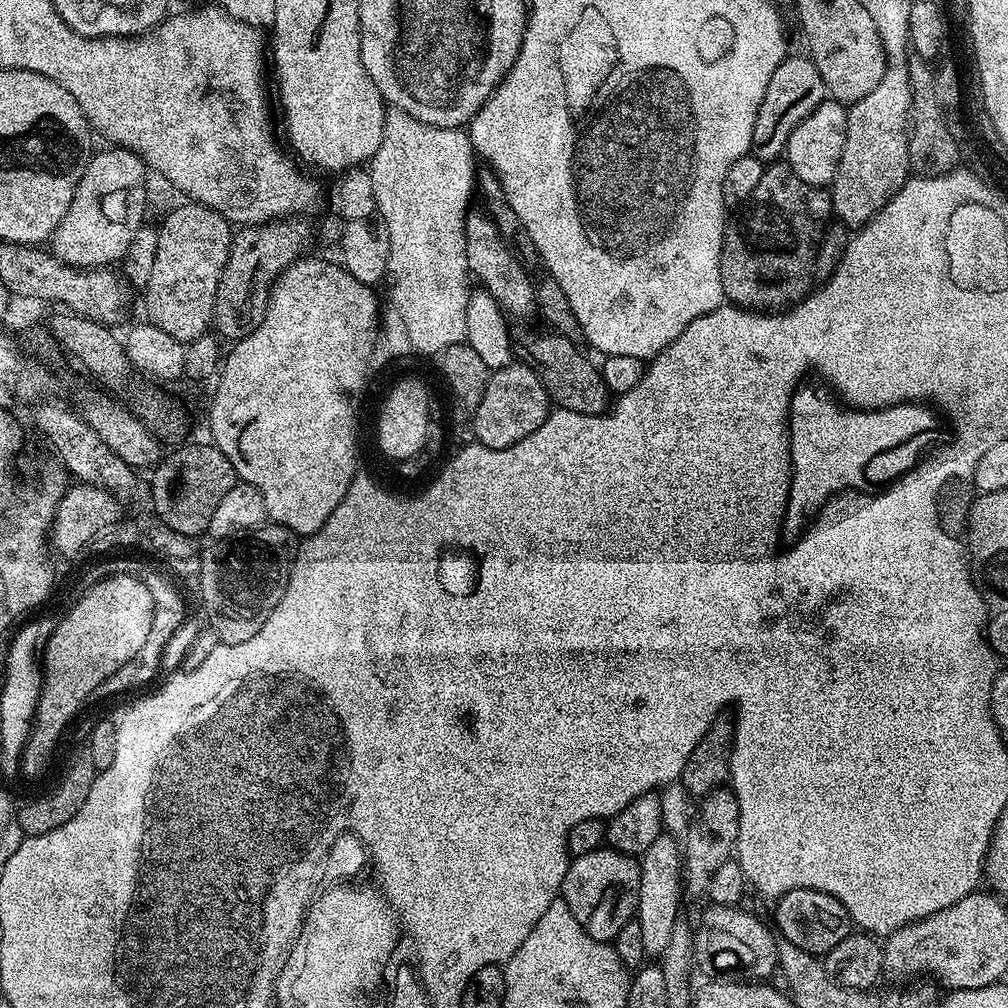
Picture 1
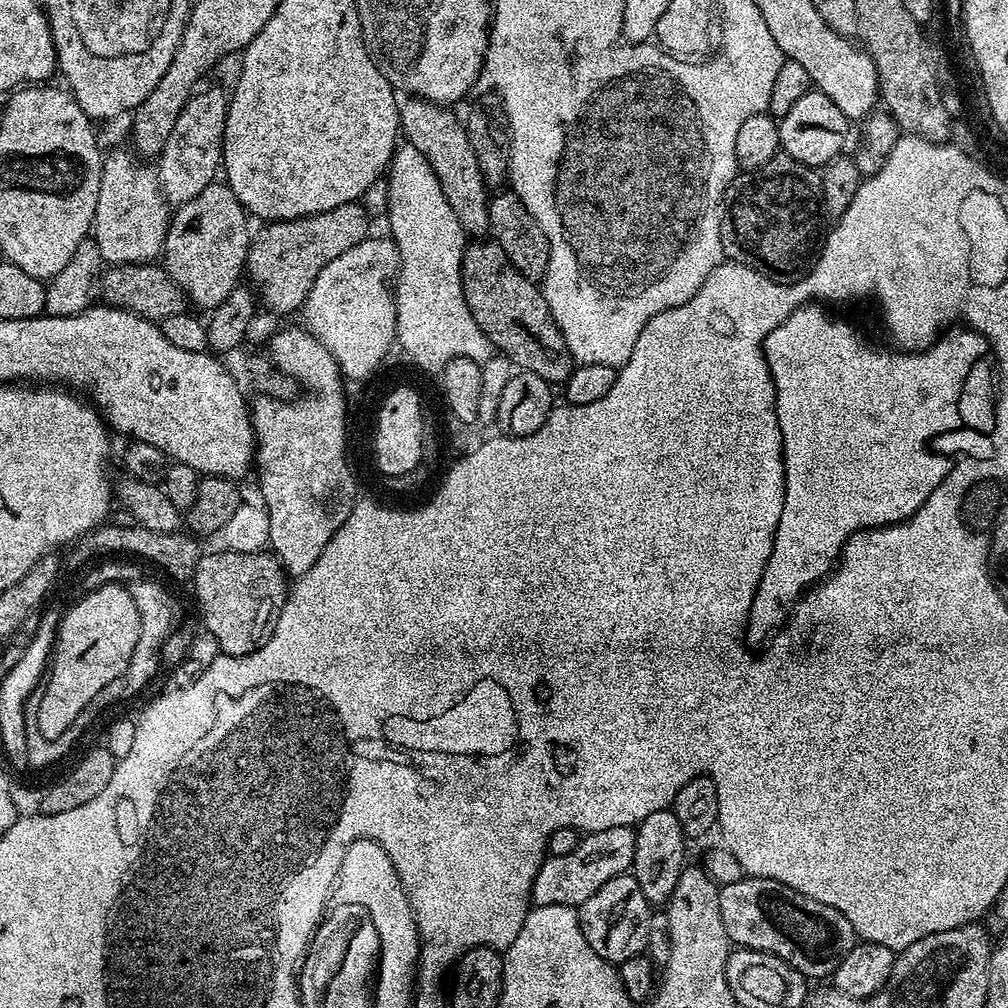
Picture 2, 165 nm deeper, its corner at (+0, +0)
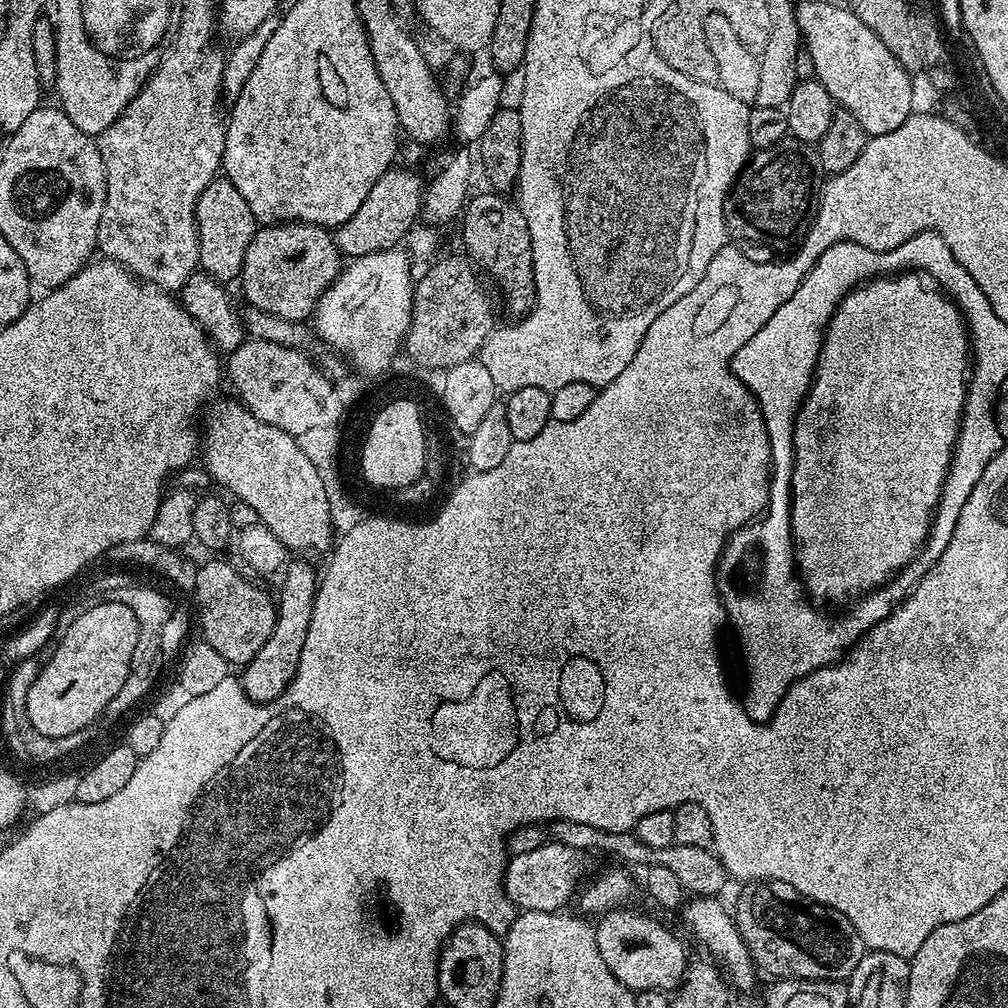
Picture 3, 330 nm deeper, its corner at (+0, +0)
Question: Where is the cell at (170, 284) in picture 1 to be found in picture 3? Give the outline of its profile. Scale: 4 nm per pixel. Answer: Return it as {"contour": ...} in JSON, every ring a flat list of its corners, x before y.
{"contour":[[220,174,202,190,196,207,196,229,200,243,199,267,206,275,216,281,235,281,242,270,242,262,246,258,246,246,250,246,250,238,254,238,258,221,250,214,250,206,246,206,246,198,238,194,234,182]]}

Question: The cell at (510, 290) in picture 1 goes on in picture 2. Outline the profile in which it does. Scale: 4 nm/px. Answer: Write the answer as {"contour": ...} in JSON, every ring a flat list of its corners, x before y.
{"contour":[[408,98,399,105,400,130,403,139,412,144,426,158,441,183,445,200,453,207,458,222,472,238,480,238,489,231,490,210,488,203,490,189,484,183,484,175,480,172,478,158,474,158,474,150,470,146,468,129,465,121,455,116,451,107,435,104,429,100]]}

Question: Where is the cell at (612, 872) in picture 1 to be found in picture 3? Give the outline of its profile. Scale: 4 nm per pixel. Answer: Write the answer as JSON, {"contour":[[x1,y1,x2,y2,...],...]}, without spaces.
{"contour":[[628,906,609,908,594,924,598,950,602,950,602,959,610,966,610,974,635,993,646,988,679,988,690,963,683,942,662,921,636,908,624,907]]}

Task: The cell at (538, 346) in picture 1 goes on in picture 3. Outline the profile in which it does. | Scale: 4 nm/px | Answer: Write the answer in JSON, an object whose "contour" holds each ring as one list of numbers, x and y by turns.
{"contour":[[492,190,485,191,481,196,473,195,463,210,463,251,467,259,471,260,493,285,496,283,500,287,505,306,513,312,513,317,520,318,532,311,536,299,530,230,526,226,526,218,519,203,512,201,511,204,507,195,497,194]]}

